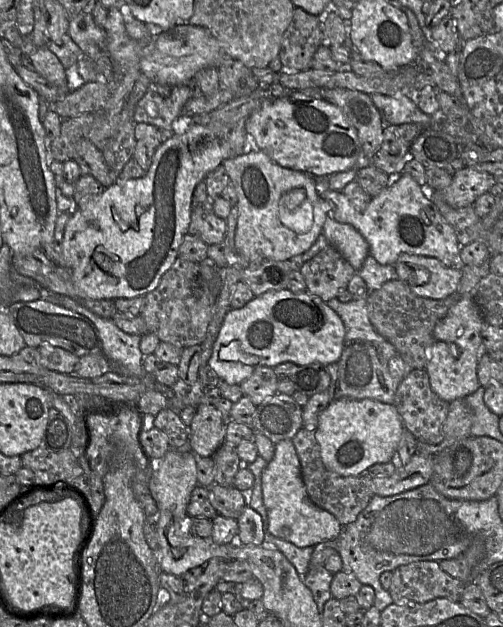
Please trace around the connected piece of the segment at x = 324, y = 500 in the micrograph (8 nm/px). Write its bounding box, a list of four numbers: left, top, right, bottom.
[292,428,374,527]

